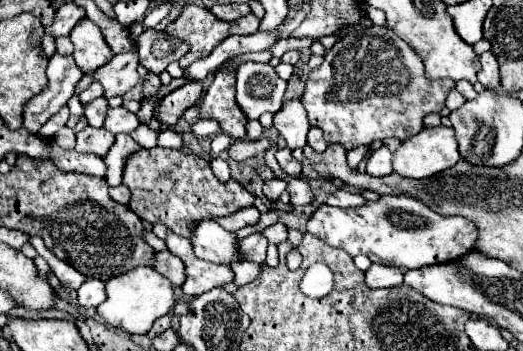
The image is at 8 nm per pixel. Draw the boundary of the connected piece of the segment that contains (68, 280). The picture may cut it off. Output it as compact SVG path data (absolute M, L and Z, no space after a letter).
M31 235L31 237L29 237L29 243L31 243L33 249L37 251L37 255L41 255L41 257L49 263L49 267L53 269L53 273L57 275L57 279L59 279L65 287L69 287L69 289L79 289L79 285L87 279L85 275L81 275L81 273L79 273L75 267L71 267L69 263L57 259L57 257L45 247L45 243L43 243L41 237Z

